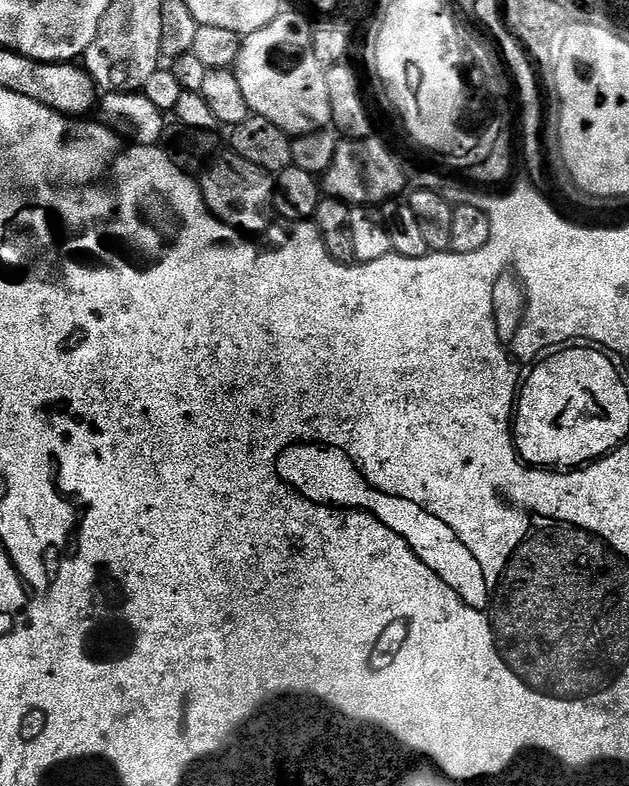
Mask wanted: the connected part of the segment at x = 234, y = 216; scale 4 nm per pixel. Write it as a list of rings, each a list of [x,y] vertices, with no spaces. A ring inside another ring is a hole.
[[[225,150],[221,156],[213,155],[207,161],[208,169],[198,176],[200,193],[204,195],[206,206],[219,220],[235,228],[241,234],[264,232],[274,221],[274,176],[273,173],[246,162],[238,153]]]

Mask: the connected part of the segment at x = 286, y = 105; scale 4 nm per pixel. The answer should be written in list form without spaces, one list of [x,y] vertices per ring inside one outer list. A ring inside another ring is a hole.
[[[281,10],[274,18],[274,22],[270,22],[266,26],[262,26],[262,30],[254,30],[254,34],[243,37],[240,42],[240,53],[234,65],[234,71],[238,78],[238,83],[242,86],[242,94],[248,103],[249,113],[266,118],[266,122],[274,122],[274,126],[278,126],[278,130],[288,133],[289,136],[295,138],[305,136],[311,132],[318,132],[327,129],[332,124],[332,107],[330,106],[330,92],[326,90],[326,78],[324,73],[326,69],[318,62],[318,58],[314,58],[314,50],[311,46],[313,25],[308,25],[308,20],[300,12],[288,12]]]

